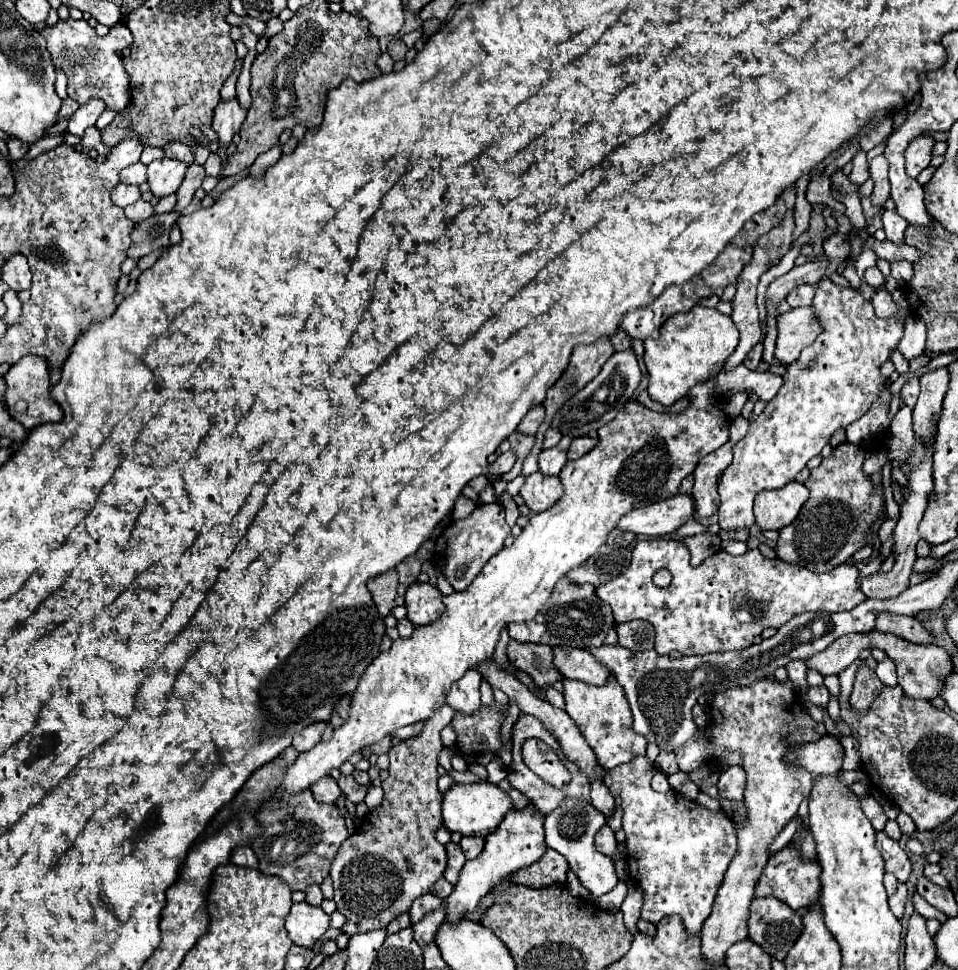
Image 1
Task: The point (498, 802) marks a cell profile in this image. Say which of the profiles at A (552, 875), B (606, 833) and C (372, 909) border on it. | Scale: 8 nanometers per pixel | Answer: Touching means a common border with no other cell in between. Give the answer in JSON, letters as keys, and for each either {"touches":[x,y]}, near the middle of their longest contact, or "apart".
{"A":"apart","B":"apart","C":{"touches":[441,809]}}

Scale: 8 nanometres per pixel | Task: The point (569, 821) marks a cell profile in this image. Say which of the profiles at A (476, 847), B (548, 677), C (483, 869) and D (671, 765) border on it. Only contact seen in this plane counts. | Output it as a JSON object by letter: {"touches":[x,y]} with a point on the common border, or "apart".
{"A":"apart","B":"apart","C":{"touches":[544,832]},"D":"apart"}

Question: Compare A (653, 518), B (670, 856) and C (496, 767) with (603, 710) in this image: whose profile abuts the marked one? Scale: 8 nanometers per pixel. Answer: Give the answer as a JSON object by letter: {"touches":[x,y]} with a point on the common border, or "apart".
{"A":"apart","B":{"touches":[626,763]},"C":"apart"}

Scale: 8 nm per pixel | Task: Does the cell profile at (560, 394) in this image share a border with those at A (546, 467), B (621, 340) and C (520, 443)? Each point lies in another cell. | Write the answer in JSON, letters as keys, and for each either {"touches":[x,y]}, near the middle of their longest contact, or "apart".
{"A":{"touches":[538,460]},"B":{"touches":[612,343]},"C":{"touches":[531,448]}}

